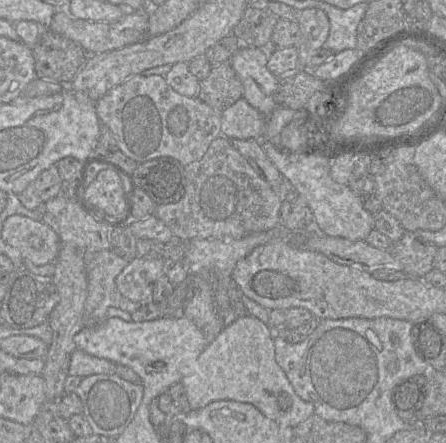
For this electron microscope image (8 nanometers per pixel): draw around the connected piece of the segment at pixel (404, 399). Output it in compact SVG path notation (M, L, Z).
M416 375L402 381L393 389L392 406L401 419L408 423L423 422L422 407L426 385L426 377Z

